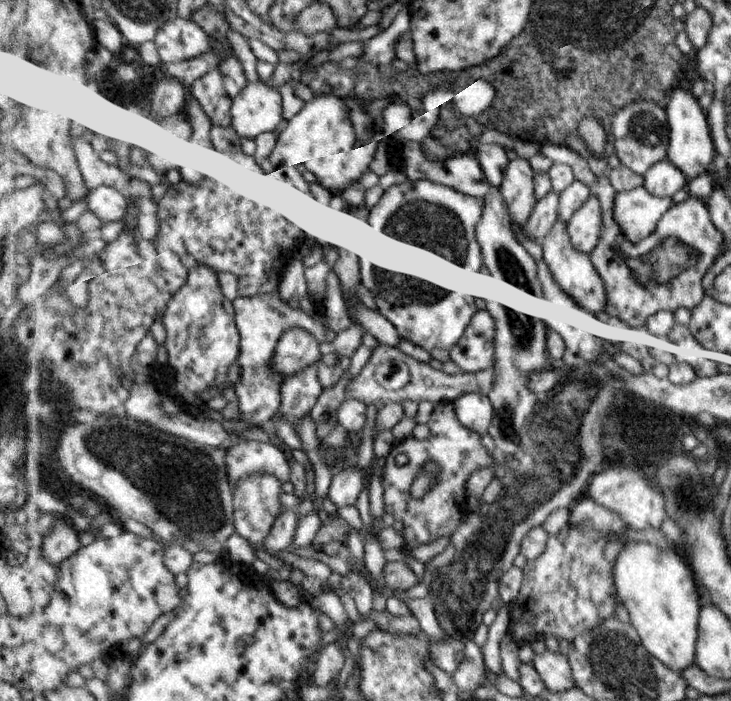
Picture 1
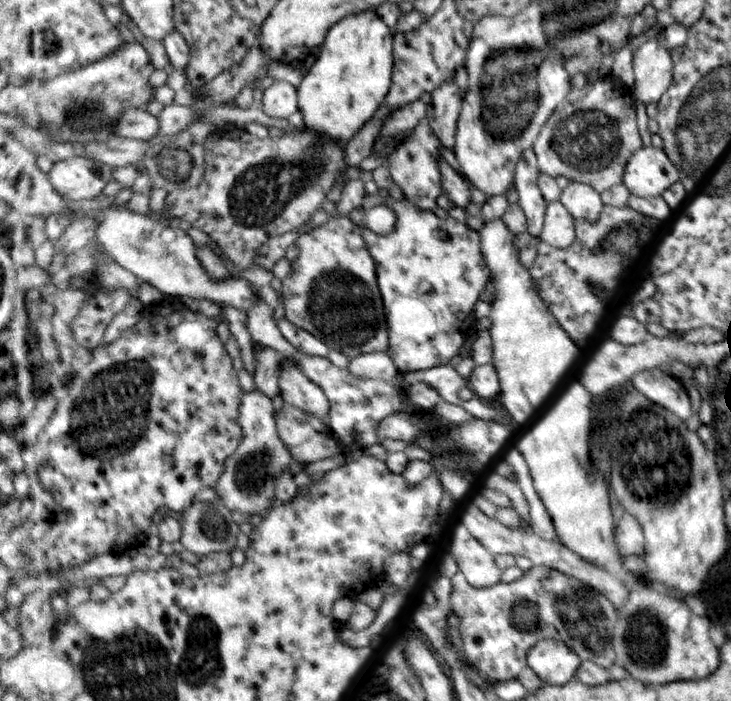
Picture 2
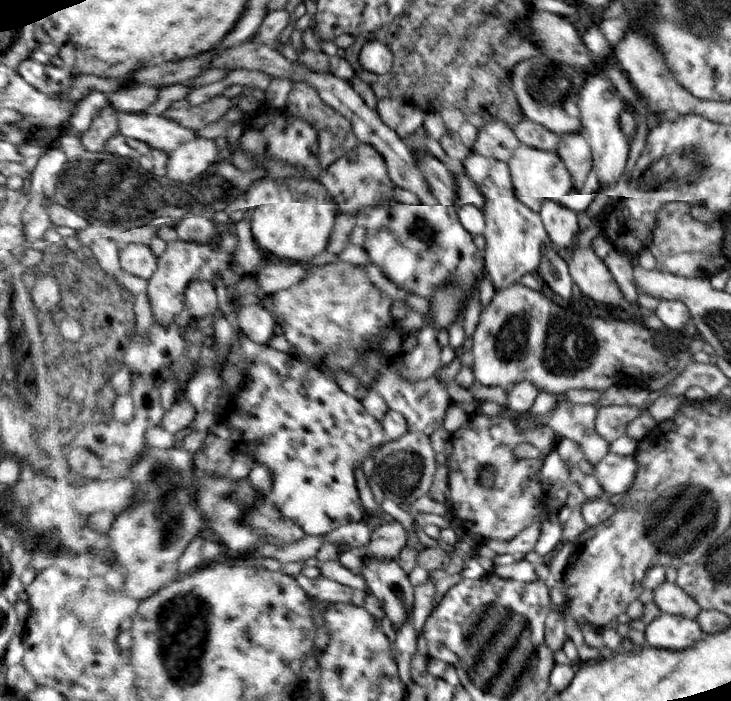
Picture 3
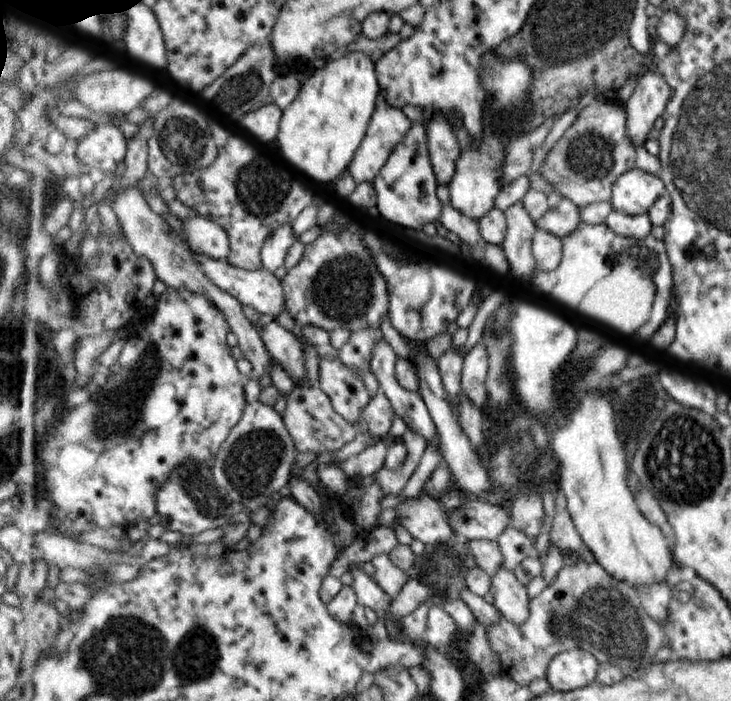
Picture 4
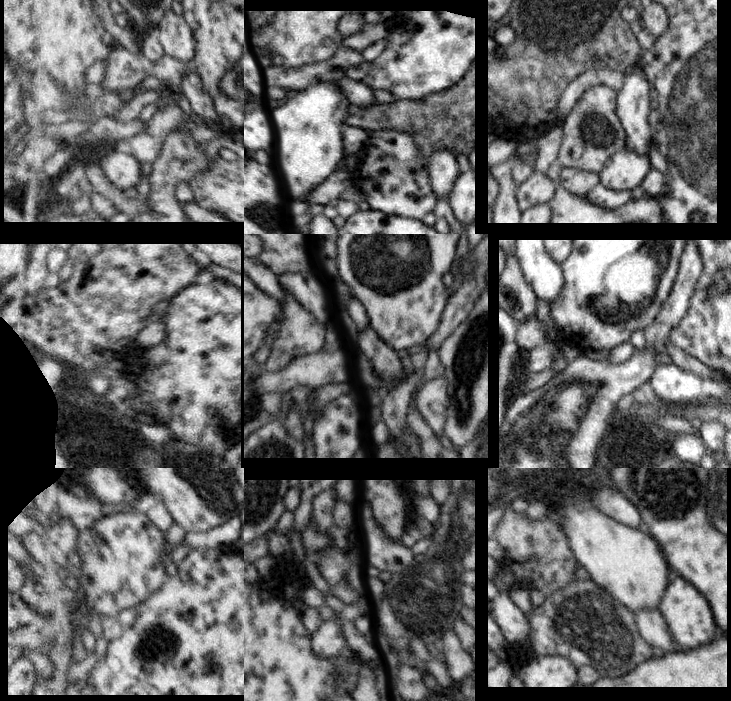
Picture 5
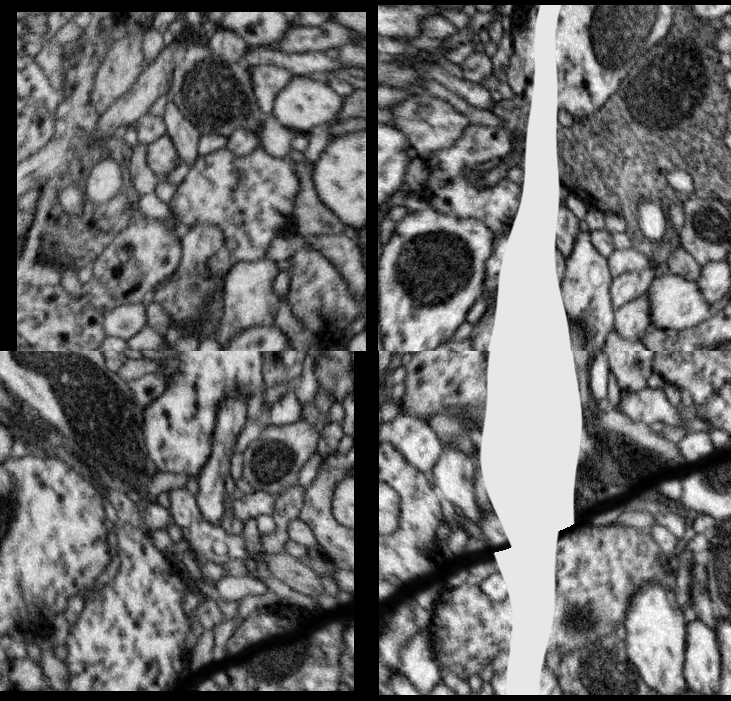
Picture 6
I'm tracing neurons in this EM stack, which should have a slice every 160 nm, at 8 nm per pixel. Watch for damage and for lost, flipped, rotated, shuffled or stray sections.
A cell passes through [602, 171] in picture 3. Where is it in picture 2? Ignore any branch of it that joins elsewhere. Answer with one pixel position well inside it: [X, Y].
[654, 63]

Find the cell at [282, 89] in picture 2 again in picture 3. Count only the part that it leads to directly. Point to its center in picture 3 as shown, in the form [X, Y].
[195, 157]

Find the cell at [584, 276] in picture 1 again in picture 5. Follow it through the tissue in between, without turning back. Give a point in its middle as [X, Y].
[548, 279]

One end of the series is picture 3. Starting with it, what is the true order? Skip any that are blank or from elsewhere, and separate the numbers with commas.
3, 6, 1, 5, 4, 2

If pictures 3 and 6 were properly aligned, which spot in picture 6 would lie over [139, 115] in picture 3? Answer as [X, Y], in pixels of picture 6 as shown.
[286, 34]

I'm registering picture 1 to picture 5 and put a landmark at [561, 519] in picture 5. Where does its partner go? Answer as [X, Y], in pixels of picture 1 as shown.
[588, 532]

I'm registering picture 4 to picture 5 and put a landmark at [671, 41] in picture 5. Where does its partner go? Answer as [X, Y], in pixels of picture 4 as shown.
[686, 64]

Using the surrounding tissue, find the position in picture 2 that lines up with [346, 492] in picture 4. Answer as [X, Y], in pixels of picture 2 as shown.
[354, 513]

